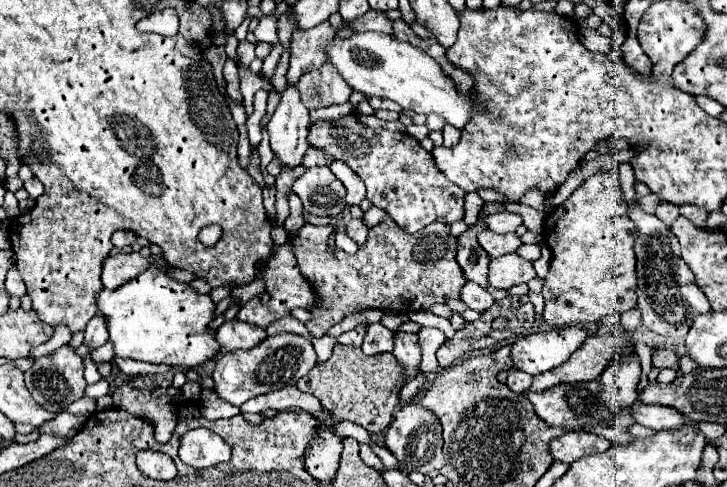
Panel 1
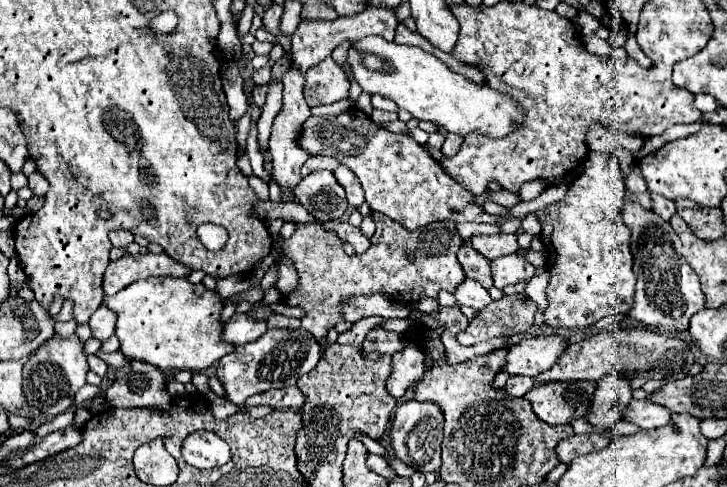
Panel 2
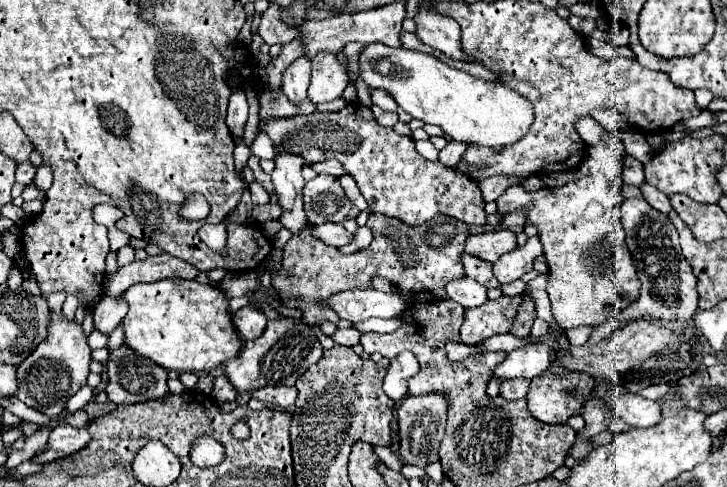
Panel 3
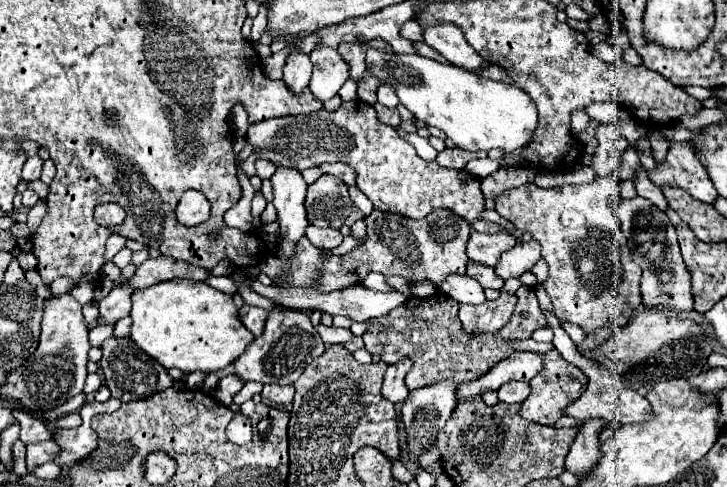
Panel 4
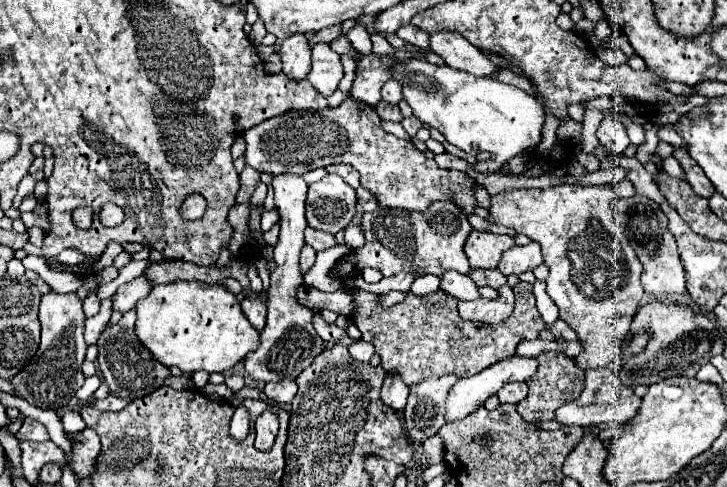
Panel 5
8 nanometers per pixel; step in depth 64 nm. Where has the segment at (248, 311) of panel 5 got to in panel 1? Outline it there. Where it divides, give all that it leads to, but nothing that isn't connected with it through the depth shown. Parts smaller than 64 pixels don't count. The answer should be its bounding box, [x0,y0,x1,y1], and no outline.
[212,320,266,362]

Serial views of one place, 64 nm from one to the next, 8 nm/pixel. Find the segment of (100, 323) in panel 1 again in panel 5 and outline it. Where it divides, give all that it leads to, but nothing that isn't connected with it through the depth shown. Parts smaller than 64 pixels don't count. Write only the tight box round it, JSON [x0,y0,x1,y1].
[112,276,152,314]

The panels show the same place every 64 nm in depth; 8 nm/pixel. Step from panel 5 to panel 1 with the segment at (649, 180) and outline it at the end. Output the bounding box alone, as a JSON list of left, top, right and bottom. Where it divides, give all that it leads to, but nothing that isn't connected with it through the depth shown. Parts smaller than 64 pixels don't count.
[656,202,680,228]

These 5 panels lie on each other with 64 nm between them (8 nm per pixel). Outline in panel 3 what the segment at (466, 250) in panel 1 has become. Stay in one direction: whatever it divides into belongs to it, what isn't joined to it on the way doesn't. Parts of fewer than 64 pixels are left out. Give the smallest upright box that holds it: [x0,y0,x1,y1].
[462,254,498,288]

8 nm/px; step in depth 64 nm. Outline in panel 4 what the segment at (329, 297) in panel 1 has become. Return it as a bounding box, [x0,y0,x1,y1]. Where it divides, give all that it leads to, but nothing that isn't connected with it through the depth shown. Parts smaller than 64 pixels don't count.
[260,210,470,292]

